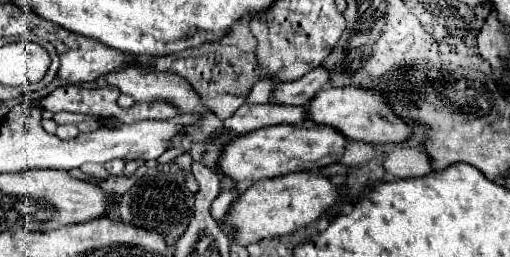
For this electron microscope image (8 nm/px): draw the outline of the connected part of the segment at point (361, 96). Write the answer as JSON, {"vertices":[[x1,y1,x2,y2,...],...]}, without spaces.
{"vertices":[[353,86,325,88,315,94,315,98,307,106,307,118,319,126,335,128,349,140,361,140,367,144,399,144,411,134,411,128,389,110,389,104,385,104,383,94,379,94,377,90,363,90]]}

